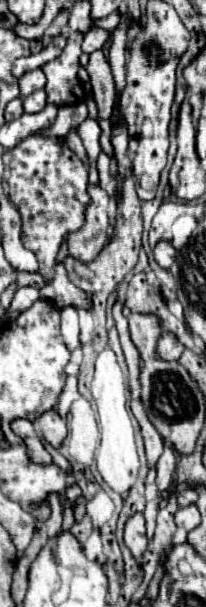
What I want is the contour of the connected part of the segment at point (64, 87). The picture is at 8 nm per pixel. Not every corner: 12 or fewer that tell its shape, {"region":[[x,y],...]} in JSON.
{"region":[[71,34],[61,56],[43,66],[47,104],[85,100],[77,78],[83,34]]}

